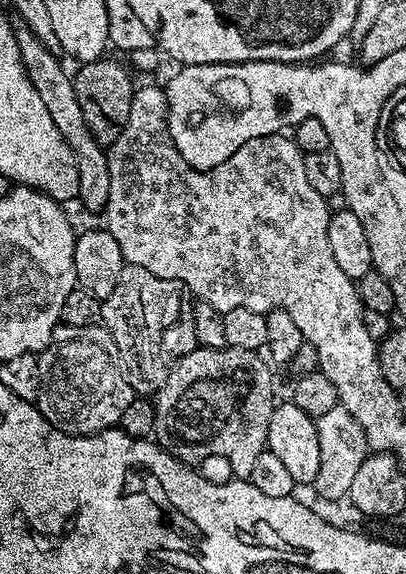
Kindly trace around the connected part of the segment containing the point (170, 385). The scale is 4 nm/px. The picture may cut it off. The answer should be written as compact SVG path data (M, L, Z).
M194 346L187 356L180 356L171 363L166 373L166 381L156 392L156 426L153 439L164 451L171 452L176 459L186 464L198 466L201 465L201 460L219 456L226 460L235 477L248 478L256 458L260 458L260 454L267 451L268 422L272 422L276 407L274 376L270 373L269 366L261 360L258 352L239 348Z

